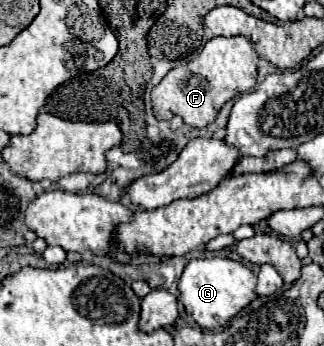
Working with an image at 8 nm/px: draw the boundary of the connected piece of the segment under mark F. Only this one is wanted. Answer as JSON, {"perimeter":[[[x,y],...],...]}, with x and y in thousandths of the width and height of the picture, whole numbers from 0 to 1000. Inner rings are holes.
{"perimeter":[[[660,107],[660,113],[648,113],[605,171],[593,171],[586,182],[574,182],[562,194],[531,199],[475,251],[469,303],[475,303],[481,344],[531,344],[531,332],[556,332],[568,344],[568,355],[580,355],[593,367],[611,367],[611,373],[642,367],[648,355],[660,355],[660,344],[673,338],[673,327],[698,292],[710,292],[728,269],[765,263],[790,246],[790,182],[796,182],[796,159],[759,107]]]}

